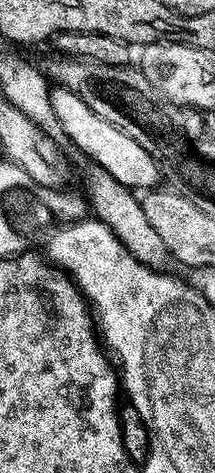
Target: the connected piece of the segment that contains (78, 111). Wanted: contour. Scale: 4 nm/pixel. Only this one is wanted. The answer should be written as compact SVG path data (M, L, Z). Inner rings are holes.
M56 87L52 89L52 102L54 113L62 123L64 137L72 140L89 157L89 162L105 169L118 183L133 191L148 191L161 180L160 167L146 147L134 143L134 139L130 139L126 131L118 131L114 123L106 123L102 115L94 115L94 111L90 111L90 107L86 107L78 95Z

